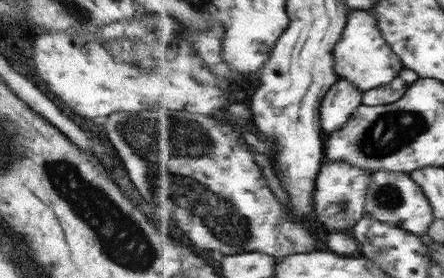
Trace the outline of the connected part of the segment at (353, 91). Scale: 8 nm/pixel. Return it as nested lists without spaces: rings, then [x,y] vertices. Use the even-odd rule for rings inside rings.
[[[339,79],[322,101],[320,118],[326,136],[339,131],[363,105],[364,91],[348,79]]]

